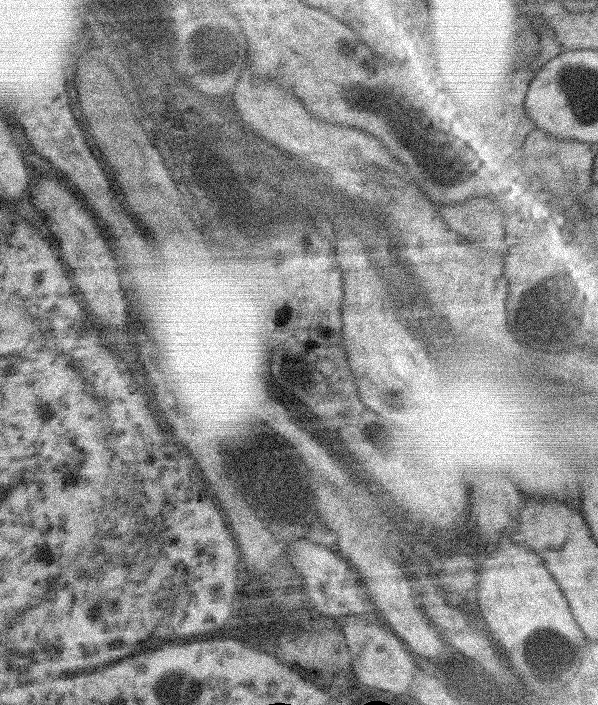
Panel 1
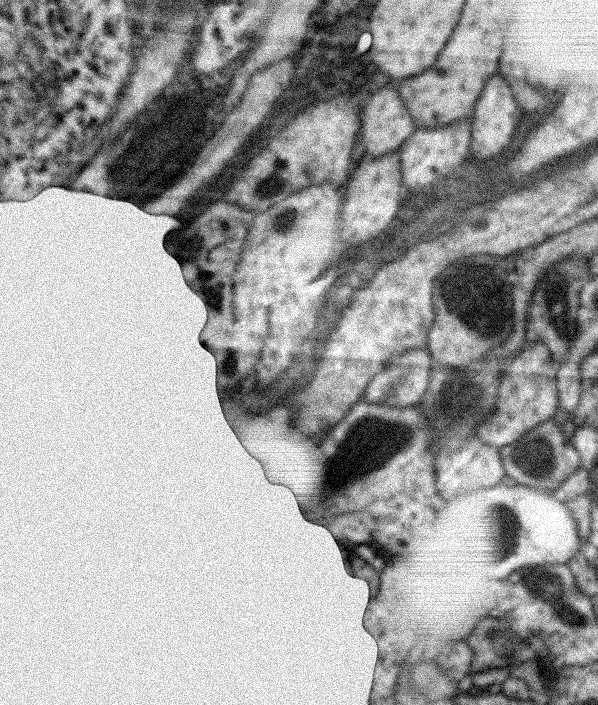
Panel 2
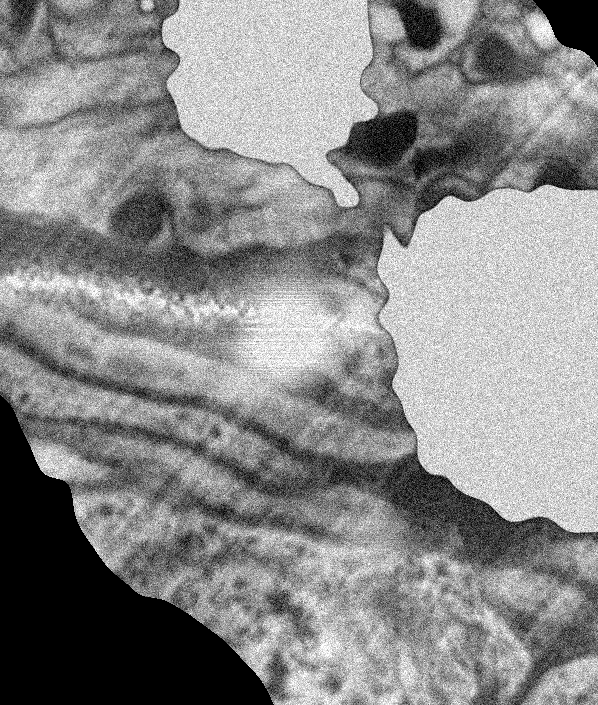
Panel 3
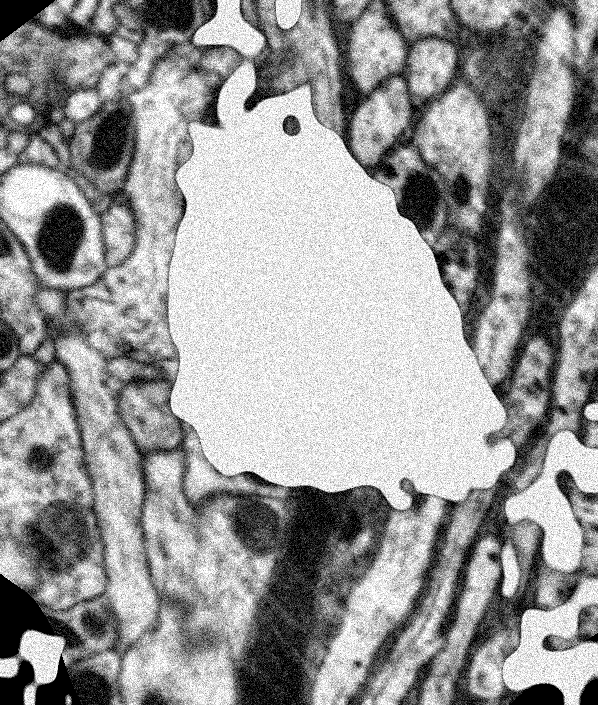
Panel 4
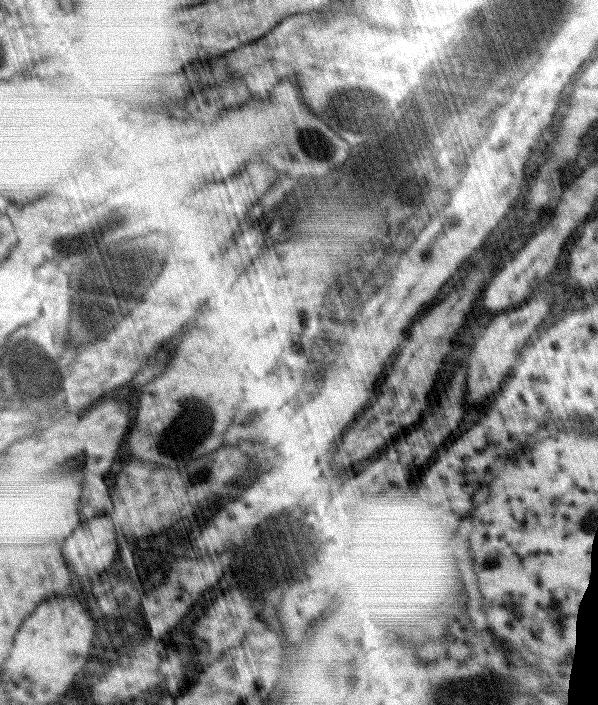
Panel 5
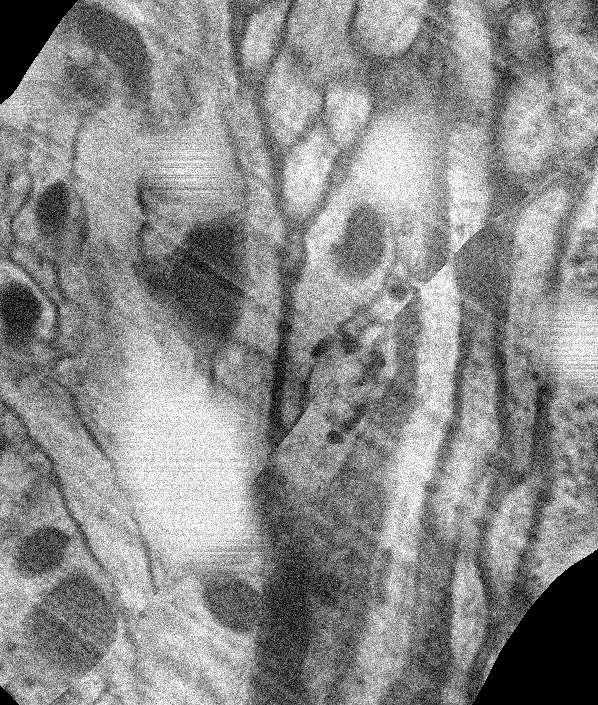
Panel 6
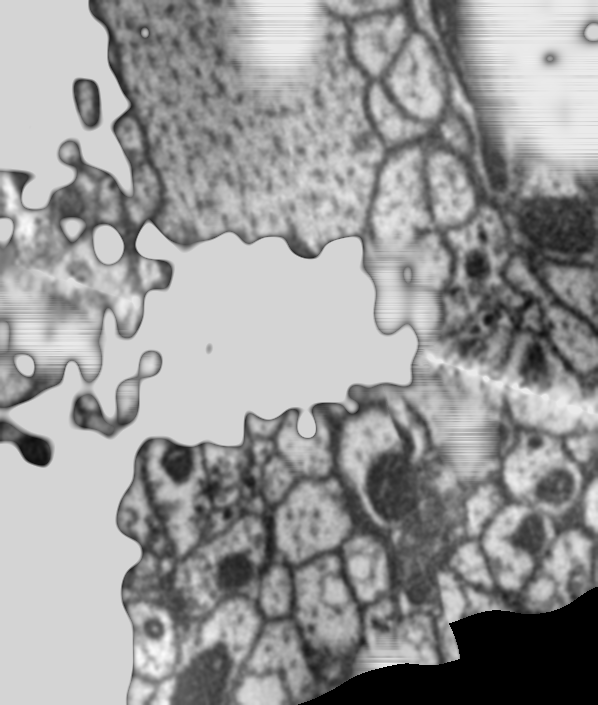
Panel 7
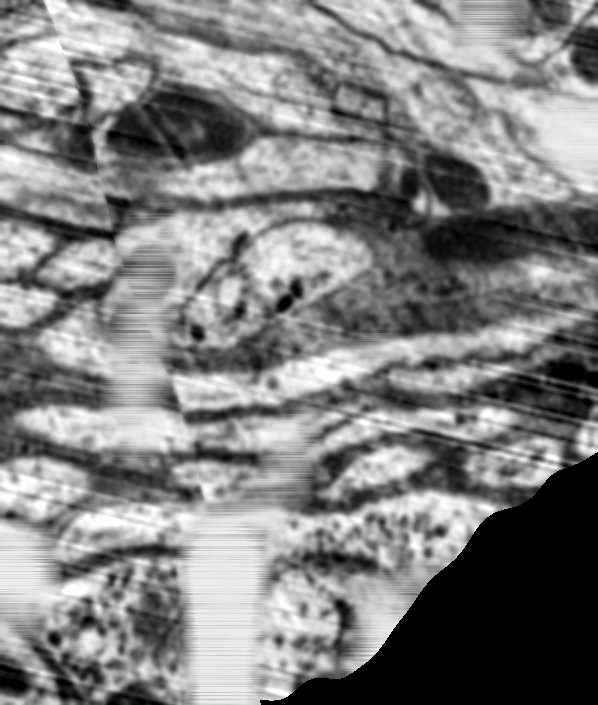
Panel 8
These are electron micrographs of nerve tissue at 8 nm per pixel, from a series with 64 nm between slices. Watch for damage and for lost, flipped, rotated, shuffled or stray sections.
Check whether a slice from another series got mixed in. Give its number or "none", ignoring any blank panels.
7

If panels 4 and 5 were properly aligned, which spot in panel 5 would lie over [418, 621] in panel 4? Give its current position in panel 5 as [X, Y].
[525, 196]

